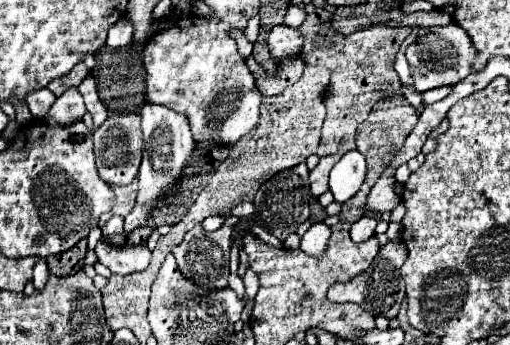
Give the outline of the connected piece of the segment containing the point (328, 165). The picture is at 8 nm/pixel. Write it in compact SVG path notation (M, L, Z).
M324 156L324 158L320 158L318 166L314 170L310 170L310 192L314 196L320 196L322 192L328 190L328 174L338 160L340 160L340 156Z

